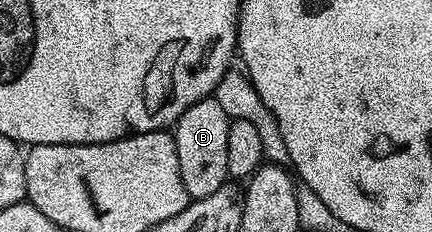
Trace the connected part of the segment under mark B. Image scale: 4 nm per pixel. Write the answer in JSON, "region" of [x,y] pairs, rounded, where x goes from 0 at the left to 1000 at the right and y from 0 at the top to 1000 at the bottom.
{"region":[[[495,422],[449,440],[449,457],[431,470],[405,526],[412,733],[421,750],[421,802],[431,802],[447,866],[477,853],[530,772],[523,733],[523,578],[530,530],[532,504],[523,474],[514,474]]]}

